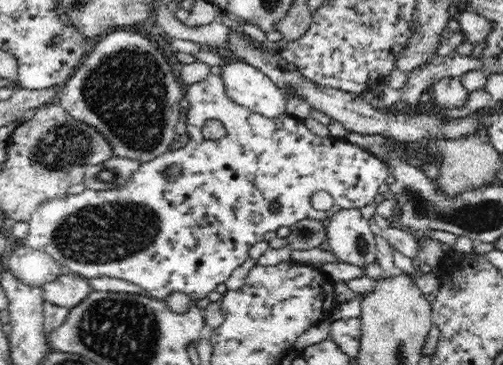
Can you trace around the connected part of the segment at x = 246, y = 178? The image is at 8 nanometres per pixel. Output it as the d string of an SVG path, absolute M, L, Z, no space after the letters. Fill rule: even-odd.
M218 75L208 76L205 80L187 86L186 98L190 102L190 110L186 116L187 141L175 151L167 151L161 156L154 158L151 162L141 163L140 167L133 173L129 180L117 188L111 190L91 190L85 189L83 192L75 195L65 195L63 198L54 198L53 200L42 202L31 214L29 220L29 232L21 243L25 246L46 252L51 255L55 262L59 263L64 271L71 274L81 275L85 279L99 276L113 276L121 278L140 286L142 292L148 296L166 299L167 296L174 292L183 292L191 299L198 301L213 292L219 284L223 284L231 276L231 272L241 266L247 258L249 249L256 243L263 240L263 234L267 232L276 232L281 226L290 227L303 220L303 218L312 218L313 220L325 220L332 217L336 212L343 209L361 209L369 203L373 203L377 189L381 184L388 182L390 174L387 165L375 155L372 155L360 146L348 143L344 139L335 139L331 136L317 136L309 131L303 120L290 116L289 114L277 118L267 118L257 114L236 102L233 102L226 91L222 77ZM207 120L219 120L227 129L225 136L217 140L205 139L201 130ZM317 191L325 191L333 197L333 206L329 210L317 210L311 205L311 196ZM271 202L279 202L281 210L274 214L269 209Z

